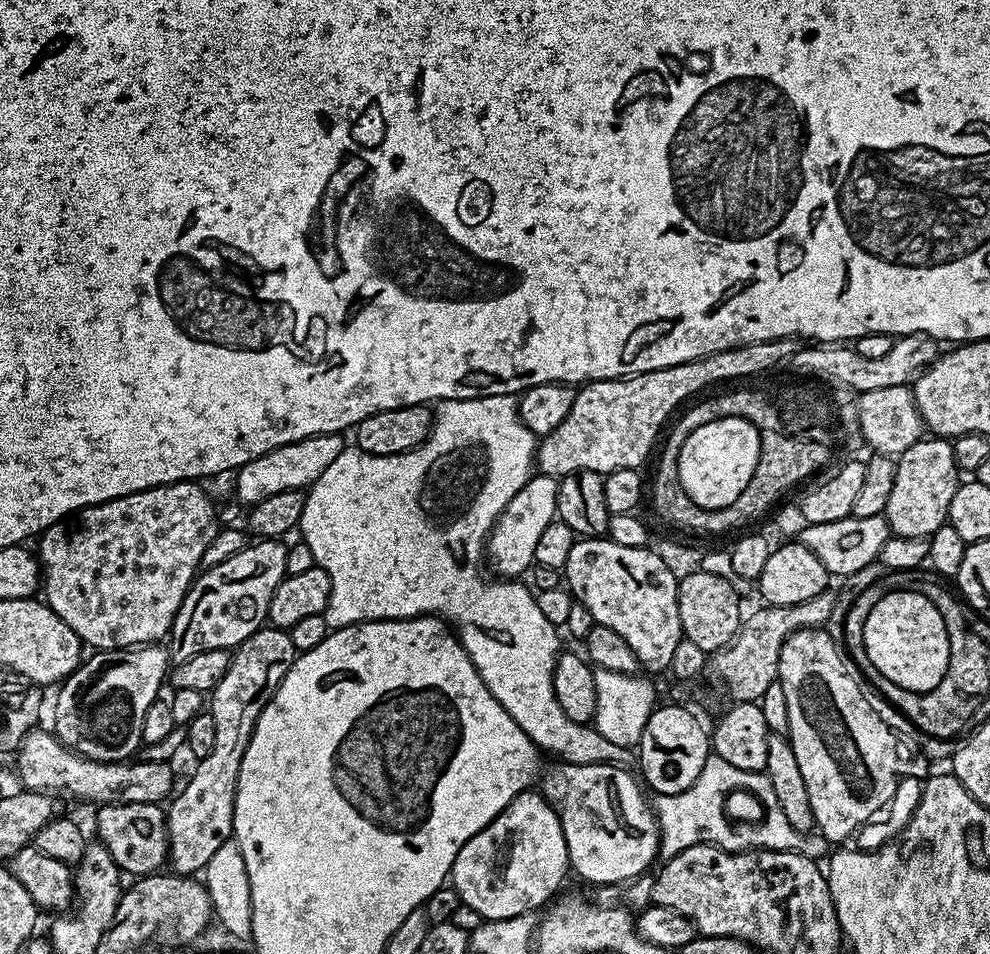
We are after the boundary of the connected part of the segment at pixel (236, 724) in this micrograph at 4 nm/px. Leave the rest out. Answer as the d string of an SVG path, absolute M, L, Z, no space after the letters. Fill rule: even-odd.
M261 626L250 638L246 638L231 653L232 661L216 683L216 689L210 694L210 711L214 718L214 750L206 754L195 765L196 773L184 784L184 789L177 791L171 797L166 808L168 822L168 860L173 873L181 876L192 876L203 873L204 867L214 858L214 854L227 840L233 839L232 823L234 822L234 806L236 805L236 783L242 770L242 758L246 754L246 746L250 746L250 738L256 729L258 718L272 696L278 690L282 678L296 661L297 650L290 634L283 628Z

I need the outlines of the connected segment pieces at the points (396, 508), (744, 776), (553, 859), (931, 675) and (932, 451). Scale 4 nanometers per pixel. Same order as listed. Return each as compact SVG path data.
M479 396L473 400L441 400L435 405L434 408L434 419L432 421L432 432L426 437L423 444L419 444L417 448L412 448L408 452L400 452L396 456L375 456L369 452L364 452L361 448L355 446L345 447L342 454L338 454L338 458L334 458L334 462L330 462L330 466L326 466L326 470L320 475L315 482L312 484L311 488L307 489L306 495L304 497L304 509L302 510L302 518L300 519L300 526L298 529L299 535L304 535L302 537L302 543L306 546L310 546L310 554L314 554L317 565L326 570L326 574L330 574L330 602L326 606L323 617L324 621L327 622L329 629L335 630L337 628L345 628L347 624L358 624L362 620L410 620L414 616L438 616L441 620L445 622L451 622L454 625L455 635L458 637L460 645L466 650L466 654L474 662L474 666L478 670L478 674L482 678L482 682L486 682L486 686L490 690L490 694L494 694L494 698L498 698L498 702L506 710L506 714L510 714L510 718L514 718L514 722L518 722L518 726L522 726L522 730L529 736L530 739L534 741L537 748L543 750L545 753L557 752L560 755L559 759L561 761L570 764L606 764L613 759L612 755L615 754L616 748L611 744L610 741L617 736L618 739L624 740L628 735L632 735L632 738L639 737L640 731L643 730L645 722L648 720L649 714L652 712L654 707L654 701L652 699L656 696L656 688L648 680L643 680L643 675L633 674L627 676L621 672L615 672L614 670L604 670L602 668L596 668L596 718L594 721L594 727L585 726L583 724L575 724L570 722L570 718L566 718L566 714L562 714L562 706L558 706L558 702L554 698L554 682L552 681L552 671L556 665L556 657L560 655L562 651L562 645L560 645L560 636L558 633L557 625L546 622L546 618L542 618L542 610L538 610L538 602L536 601L535 595L531 592L523 582L517 582L512 578L491 578L492 580L487 580L484 577L484 572L480 569L480 563L483 565L486 560L486 541L488 538L488 533L491 532L492 527L496 525L497 518L502 514L502 510L510 502L510 498L514 498L514 494L518 494L518 490L522 490L522 486L526 486L526 482L533 475L534 472L534 457L536 455L536 449L538 447L538 438L534 433L520 421L520 414L518 411L518 404L512 396Z
M715 754L709 755L707 765L700 771L698 786L687 788L673 796L657 795L655 799L654 811L660 830L658 852L664 858L676 856L682 850L699 844L714 844L717 848L725 848L727 852L749 852L751 848L769 848L779 852L795 850L813 858L825 855L826 844L823 839L808 840L812 838L794 830L790 822L786 822L786 814L782 814L782 806L778 806L778 798L774 798L772 783L768 781L764 772L738 770L738 766L730 766L730 762L725 762Z
M525 790L515 796L481 832L471 836L462 850L458 850L450 873L450 884L460 895L461 904L470 906L470 910L478 910L484 920L514 918L518 914L543 909L561 891L560 883L563 882L564 875L569 875L570 872L568 853L556 811L539 791Z
M915 590L885 591L882 602L878 602L874 610L870 610L870 618L866 618L864 623L864 649L870 662L874 662L874 666L878 666L882 674L886 674L886 678L890 678L892 685L906 692L934 690L934 686L942 682L942 674L946 674L948 635L944 619L934 606L934 602L930 602L930 598Z
M922 438L901 456L895 457L894 490L886 498L882 513L891 535L927 538L947 521L954 490L962 483L962 473L954 462L954 450L944 438Z

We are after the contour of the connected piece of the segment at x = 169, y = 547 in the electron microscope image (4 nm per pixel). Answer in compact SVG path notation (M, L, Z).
M180 480L176 484L163 484L157 488L147 488L134 494L126 494L122 498L107 500L101 504L92 504L89 508L81 508L79 512L59 520L56 524L51 524L44 529L38 537L38 559L42 565L42 596L48 607L78 634L78 638L92 650L123 650L137 646L152 646L169 635L172 630L172 623L182 606L183 599L198 573L201 571L200 563L202 554L206 554L206 546L214 542L218 531L216 524L216 508L212 505L212 500L200 489L199 483L191 480Z

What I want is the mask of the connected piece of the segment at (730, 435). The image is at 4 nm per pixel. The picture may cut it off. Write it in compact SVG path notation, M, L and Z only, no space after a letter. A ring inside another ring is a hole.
M722 418L698 426L686 438L678 454L678 478L699 508L725 508L746 490L754 466L758 466L760 434L749 420Z

